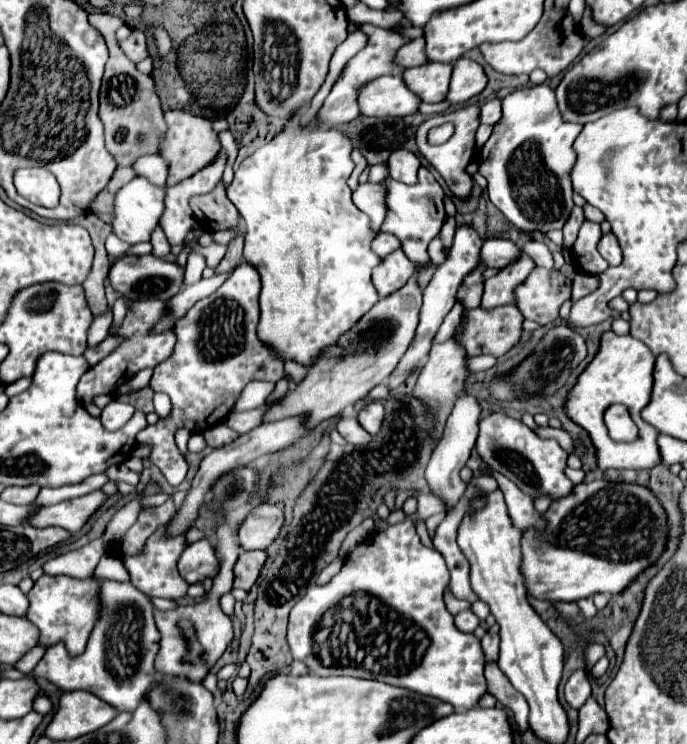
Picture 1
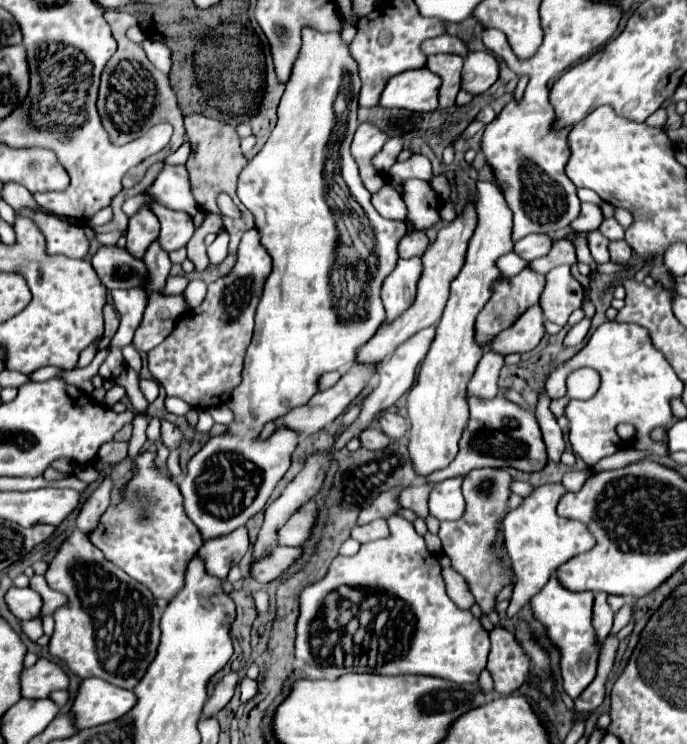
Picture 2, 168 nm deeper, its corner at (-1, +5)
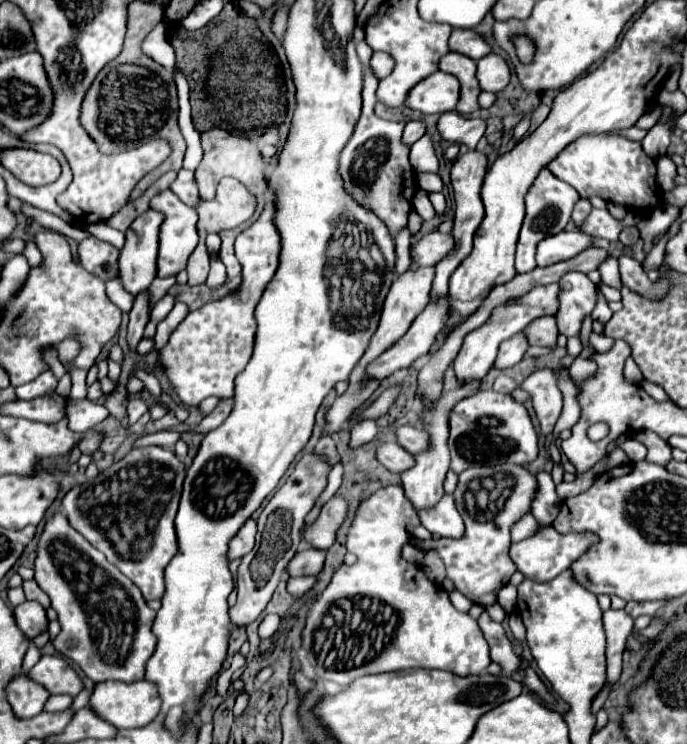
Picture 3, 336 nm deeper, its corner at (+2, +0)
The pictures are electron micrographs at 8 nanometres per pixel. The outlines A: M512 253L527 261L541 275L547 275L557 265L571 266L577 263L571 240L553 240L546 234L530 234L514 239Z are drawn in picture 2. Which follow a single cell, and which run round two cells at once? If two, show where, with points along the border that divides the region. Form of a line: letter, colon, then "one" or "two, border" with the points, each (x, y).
A: two, border (553, 240), (546, 254), (528, 263)

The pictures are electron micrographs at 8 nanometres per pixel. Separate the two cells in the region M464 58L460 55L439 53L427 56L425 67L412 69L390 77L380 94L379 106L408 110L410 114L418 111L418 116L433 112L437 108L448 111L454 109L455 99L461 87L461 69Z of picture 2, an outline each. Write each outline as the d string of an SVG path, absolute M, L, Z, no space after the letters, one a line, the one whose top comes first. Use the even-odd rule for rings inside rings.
M439 53L427 56L425 69L438 75L441 85L438 92L439 108L448 111L454 109L455 99L461 87L461 69L464 58L460 55Z
M425 67L412 69L390 77L380 94L379 106L385 108L398 108L408 110L410 114L418 111L418 116L424 116L426 112L433 112L439 108L438 92L441 80L438 75Z

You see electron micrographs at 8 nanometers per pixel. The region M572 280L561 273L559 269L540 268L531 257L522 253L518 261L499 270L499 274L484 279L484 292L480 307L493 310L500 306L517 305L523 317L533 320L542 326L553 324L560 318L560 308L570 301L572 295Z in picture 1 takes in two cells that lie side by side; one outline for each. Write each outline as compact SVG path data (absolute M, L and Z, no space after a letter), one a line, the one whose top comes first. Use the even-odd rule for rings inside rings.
M522 253L518 261L499 270L499 274L484 279L484 292L480 307L484 310L493 310L500 306L516 305L515 291L519 285L527 280L532 270L536 268L531 257Z
M536 266L523 285L519 285L516 289L516 305L525 319L533 320L541 327L553 324L560 318L560 308L571 299L571 282L572 280L561 273L559 269Z

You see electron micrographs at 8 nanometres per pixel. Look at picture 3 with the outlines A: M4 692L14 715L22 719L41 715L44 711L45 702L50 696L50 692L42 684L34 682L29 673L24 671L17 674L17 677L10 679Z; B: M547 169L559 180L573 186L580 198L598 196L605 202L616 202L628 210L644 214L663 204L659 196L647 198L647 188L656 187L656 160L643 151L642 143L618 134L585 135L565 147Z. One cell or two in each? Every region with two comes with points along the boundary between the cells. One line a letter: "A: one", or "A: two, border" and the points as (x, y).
A: one
B: one

